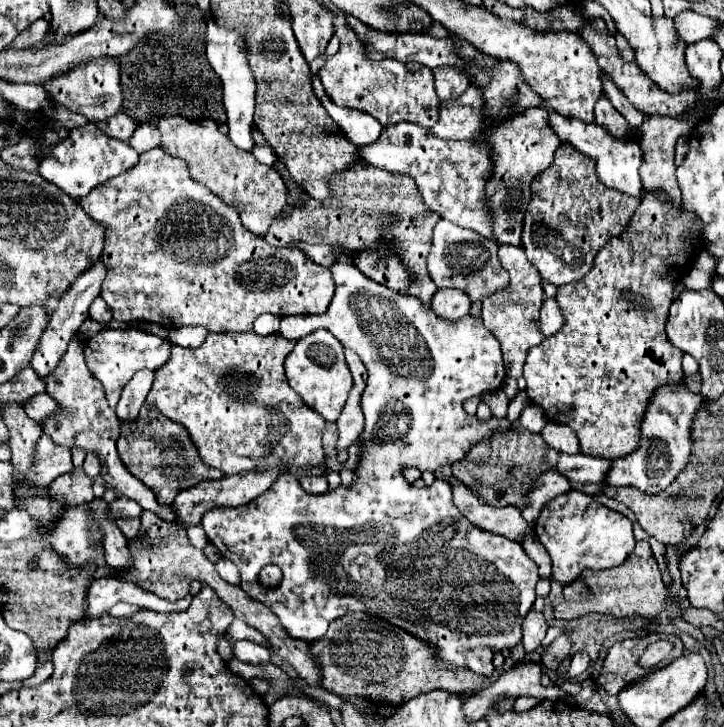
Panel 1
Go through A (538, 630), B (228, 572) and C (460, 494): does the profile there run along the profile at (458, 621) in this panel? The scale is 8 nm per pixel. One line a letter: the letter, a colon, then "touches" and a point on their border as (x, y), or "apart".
A: touches (521, 625)
B: touches (235, 566)
C: touches (474, 524)

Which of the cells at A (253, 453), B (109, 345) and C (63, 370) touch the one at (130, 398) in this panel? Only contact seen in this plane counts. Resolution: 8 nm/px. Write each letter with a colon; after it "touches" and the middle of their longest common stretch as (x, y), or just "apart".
A: touches (149, 389)
B: touches (129, 381)
C: touches (117, 416)

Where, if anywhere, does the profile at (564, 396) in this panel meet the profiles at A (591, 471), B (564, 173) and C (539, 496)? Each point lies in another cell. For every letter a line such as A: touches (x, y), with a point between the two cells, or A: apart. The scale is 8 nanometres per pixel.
A: touches (596, 456)
B: touches (604, 246)
C: apart

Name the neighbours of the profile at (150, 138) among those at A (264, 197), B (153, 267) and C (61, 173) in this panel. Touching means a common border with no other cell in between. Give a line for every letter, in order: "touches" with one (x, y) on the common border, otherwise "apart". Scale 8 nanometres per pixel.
A: touches (160, 134)
B: touches (149, 150)
C: touches (133, 147)

